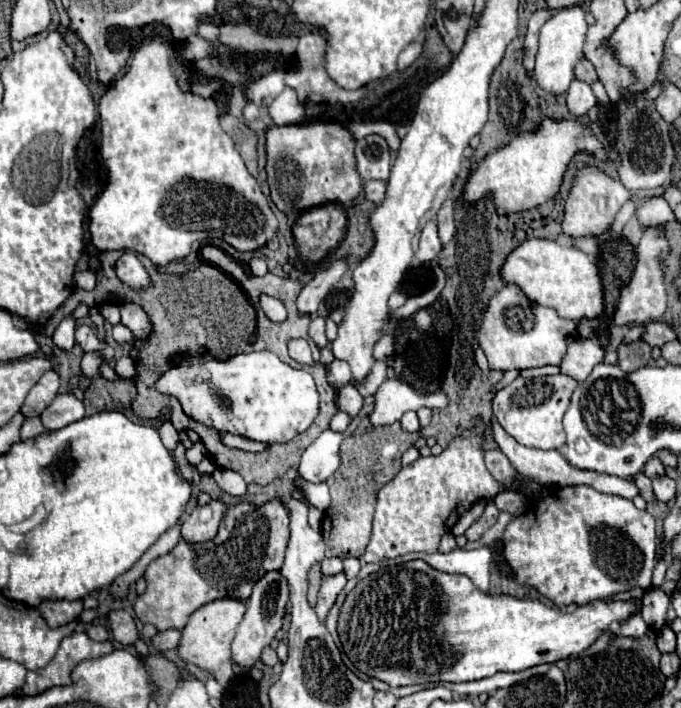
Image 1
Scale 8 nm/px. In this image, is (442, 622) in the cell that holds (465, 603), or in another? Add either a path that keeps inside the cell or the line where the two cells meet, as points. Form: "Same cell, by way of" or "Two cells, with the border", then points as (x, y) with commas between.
Same cell, by way of (453, 612)

